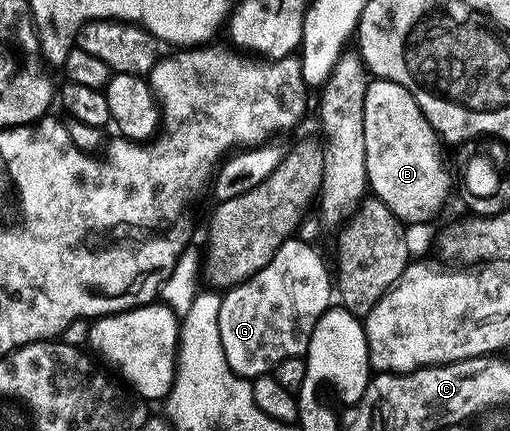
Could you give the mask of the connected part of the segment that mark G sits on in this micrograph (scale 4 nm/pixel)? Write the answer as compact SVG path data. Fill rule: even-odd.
M289 239L274 251L270 263L241 285L231 286L222 296L222 311L218 311L218 327L222 335L222 351L226 351L226 363L240 377L249 379L271 374L282 359L304 357L308 351L310 335L318 319L334 301L334 277L324 266L315 244L303 239Z

